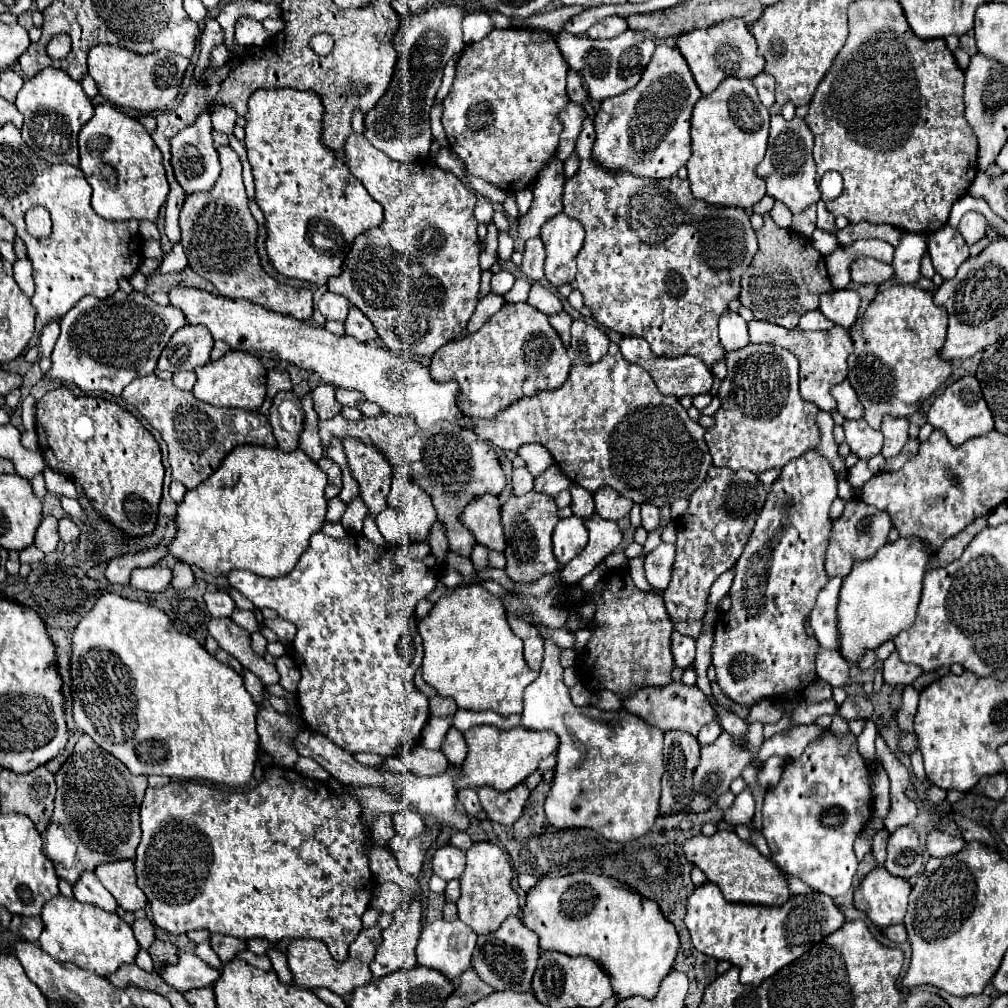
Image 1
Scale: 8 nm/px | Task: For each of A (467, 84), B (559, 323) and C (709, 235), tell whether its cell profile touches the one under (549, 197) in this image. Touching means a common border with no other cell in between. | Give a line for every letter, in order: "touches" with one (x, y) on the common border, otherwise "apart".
A: touches (540, 169)
B: apart
C: touches (561, 195)

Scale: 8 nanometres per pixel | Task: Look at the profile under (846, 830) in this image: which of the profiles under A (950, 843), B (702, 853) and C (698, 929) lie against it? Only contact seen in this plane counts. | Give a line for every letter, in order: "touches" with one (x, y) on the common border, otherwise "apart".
A: apart
B: touches (777, 866)
C: touches (823, 893)

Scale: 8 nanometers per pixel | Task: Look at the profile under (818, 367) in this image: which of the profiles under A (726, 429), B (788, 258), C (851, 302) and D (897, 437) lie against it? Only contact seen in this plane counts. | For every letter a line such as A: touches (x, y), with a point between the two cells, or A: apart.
A: touches (798, 369)
B: touches (775, 323)
C: touches (842, 327)
D: apart

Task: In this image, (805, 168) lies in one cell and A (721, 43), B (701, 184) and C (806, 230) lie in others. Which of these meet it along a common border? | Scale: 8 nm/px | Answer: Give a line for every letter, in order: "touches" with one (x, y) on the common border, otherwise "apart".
A: apart
B: touches (763, 157)
C: touches (805, 209)

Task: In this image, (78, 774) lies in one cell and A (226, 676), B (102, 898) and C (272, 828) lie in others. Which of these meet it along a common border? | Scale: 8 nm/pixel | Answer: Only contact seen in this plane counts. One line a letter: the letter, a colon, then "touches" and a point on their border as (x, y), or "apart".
A: touches (113, 755)
B: touches (81, 875)
C: touches (140, 824)

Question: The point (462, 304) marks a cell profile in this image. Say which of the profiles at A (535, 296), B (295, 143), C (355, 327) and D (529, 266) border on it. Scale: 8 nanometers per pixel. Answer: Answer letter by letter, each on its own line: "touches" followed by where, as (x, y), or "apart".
A: apart
B: touches (367, 229)
C: touches (366, 317)
D: apart

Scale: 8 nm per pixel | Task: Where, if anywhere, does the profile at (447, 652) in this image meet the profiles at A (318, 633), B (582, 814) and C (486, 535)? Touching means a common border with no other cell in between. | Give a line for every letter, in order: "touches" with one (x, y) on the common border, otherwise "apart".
A: touches (422, 644)
B: touches (525, 689)
C: apart

